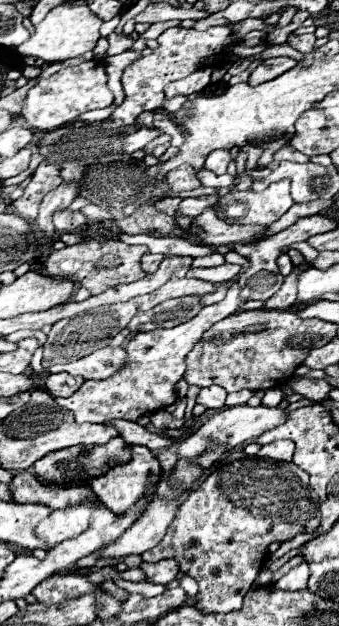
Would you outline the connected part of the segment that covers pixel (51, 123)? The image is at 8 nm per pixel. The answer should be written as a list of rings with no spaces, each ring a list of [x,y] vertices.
[[[90,60],[82,62],[78,66],[62,68],[60,72],[52,74],[48,80],[38,82],[28,90],[22,116],[24,120],[38,130],[56,130],[64,126],[66,122],[76,120],[82,112],[96,110],[96,108],[108,108],[112,104],[114,96],[108,90],[108,74],[102,60]]]

